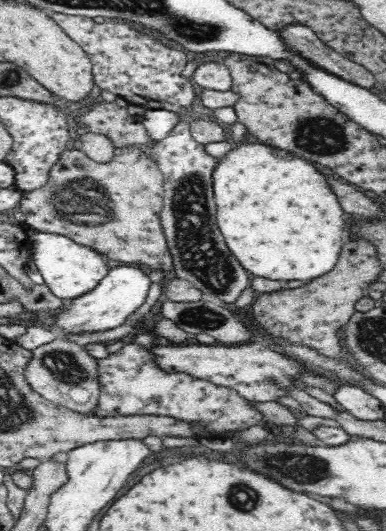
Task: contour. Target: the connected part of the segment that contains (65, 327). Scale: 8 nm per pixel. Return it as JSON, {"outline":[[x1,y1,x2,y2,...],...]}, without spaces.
{"outline":[[117,267,111,269,109,275,91,291,83,293,81,297,75,297,69,301,69,305,65,307,65,311,61,311,51,329,55,333,59,333,59,337,65,335,91,335,91,333,101,333,101,331,111,331,119,325,123,325,127,321,129,315,133,315,145,301,147,301,147,291,153,283,149,281,149,275,145,275,141,269,137,267]]}

